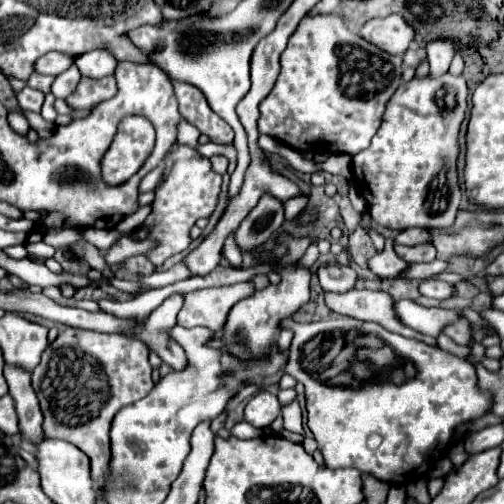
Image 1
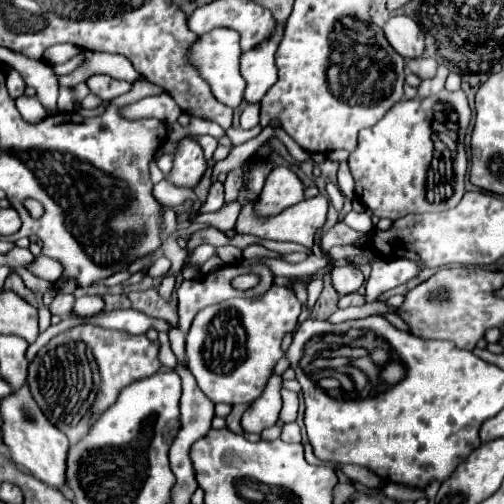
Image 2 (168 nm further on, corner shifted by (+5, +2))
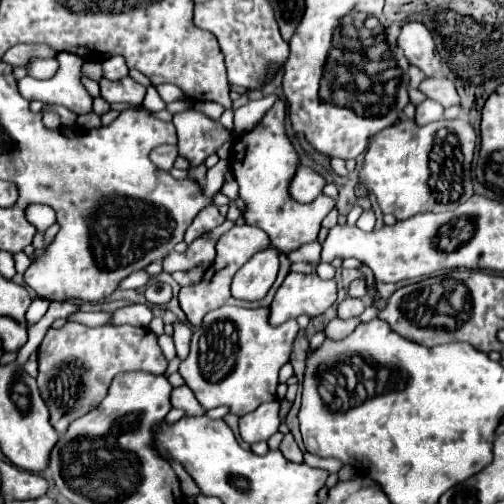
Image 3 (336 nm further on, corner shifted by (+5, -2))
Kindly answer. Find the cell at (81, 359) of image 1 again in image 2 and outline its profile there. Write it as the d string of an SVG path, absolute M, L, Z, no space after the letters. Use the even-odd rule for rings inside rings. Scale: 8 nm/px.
M75 326L53 336L29 364L27 384L41 406L41 412L55 424L71 442L89 434L93 422L103 410L113 406L117 394L133 380L153 376L161 364L157 360L159 342L149 342L147 336L133 336L95 326Z

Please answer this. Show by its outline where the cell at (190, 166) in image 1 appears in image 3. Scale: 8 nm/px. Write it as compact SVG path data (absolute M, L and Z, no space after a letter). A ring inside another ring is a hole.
M189 108L173 114L179 154L185 156L191 166L199 166L207 156L215 154L223 144L233 140L233 134L221 126L221 122L207 118L203 112Z

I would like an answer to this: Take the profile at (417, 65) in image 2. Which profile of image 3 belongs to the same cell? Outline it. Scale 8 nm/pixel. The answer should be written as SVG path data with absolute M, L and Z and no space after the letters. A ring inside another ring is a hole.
M427 78L425 82L421 82L419 90L421 90L427 98L433 98L435 102L439 102L443 108L461 106L459 94L457 94L453 82L447 80L447 78Z

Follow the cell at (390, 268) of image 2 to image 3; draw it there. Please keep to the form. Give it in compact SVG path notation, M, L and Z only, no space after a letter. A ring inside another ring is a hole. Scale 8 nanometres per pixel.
M335 318L331 320L327 326L325 326L325 336L327 338L333 338L333 340L341 340L341 338L347 338L355 326L359 324L359 318L351 318L351 320L341 320L341 318Z

